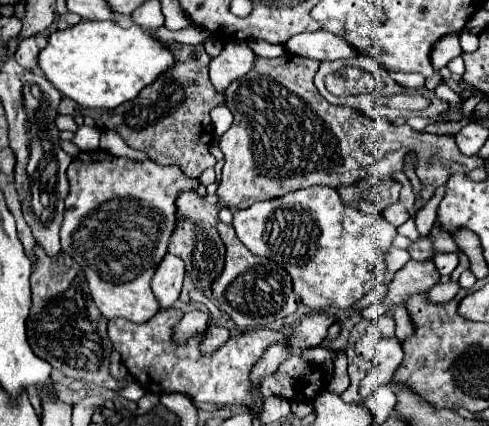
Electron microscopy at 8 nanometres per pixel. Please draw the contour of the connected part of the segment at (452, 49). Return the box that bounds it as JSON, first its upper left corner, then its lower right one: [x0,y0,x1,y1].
[431,31,463,65]

